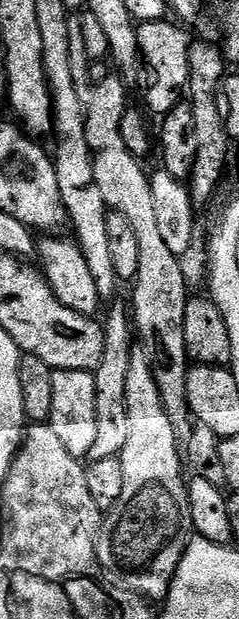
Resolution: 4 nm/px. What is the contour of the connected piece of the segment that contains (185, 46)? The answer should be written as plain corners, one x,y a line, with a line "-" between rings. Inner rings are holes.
157,20
155,22
141,22
137,25
138,48
140,61
138,63
138,87
144,97
143,105
149,111
153,110
157,116
170,112
184,97
188,89
190,72
190,37
183,25
175,21

